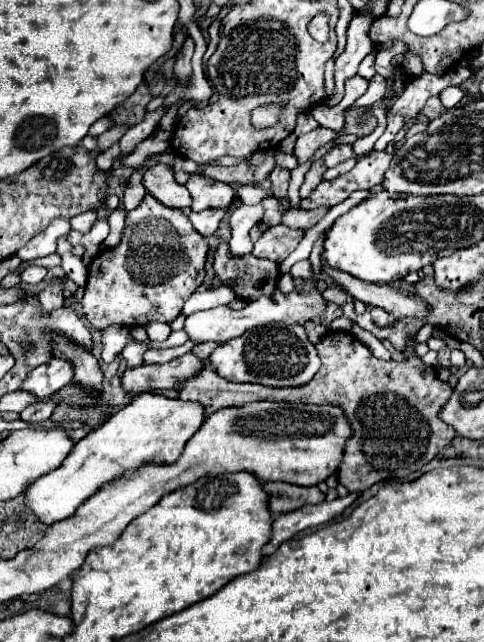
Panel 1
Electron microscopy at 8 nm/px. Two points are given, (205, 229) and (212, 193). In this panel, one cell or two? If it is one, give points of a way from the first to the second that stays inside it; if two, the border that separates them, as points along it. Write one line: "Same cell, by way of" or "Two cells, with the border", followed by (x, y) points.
Two cells, with the border (193, 211), (198, 213), (207, 209), (226, 209), (229, 208), (231, 205), (234, 205)

